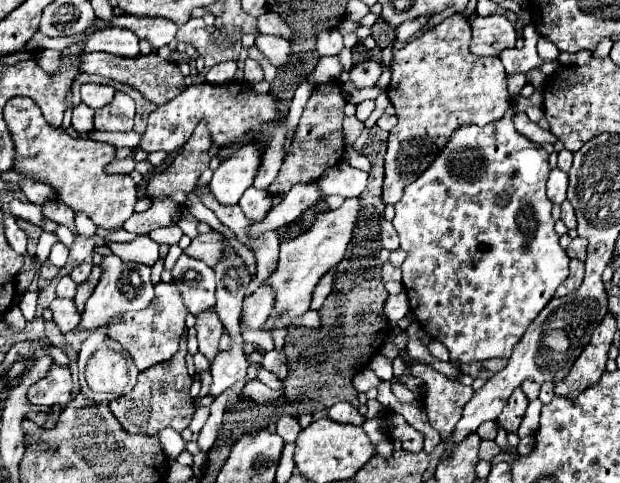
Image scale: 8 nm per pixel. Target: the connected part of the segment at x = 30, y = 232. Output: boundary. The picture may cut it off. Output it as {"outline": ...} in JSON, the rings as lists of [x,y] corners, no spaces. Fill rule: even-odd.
{"outline":[[[17,221],[19,223],[19,227],[27,233],[27,239],[29,239],[29,245],[27,245],[27,253],[29,255],[35,255],[35,245],[37,245],[37,239],[39,239],[39,235],[41,235],[41,229],[37,227],[37,225],[33,225],[33,223],[27,223],[27,221]]]}

